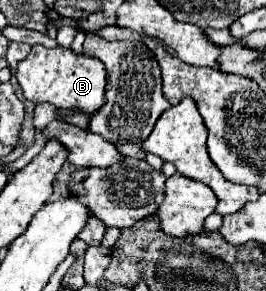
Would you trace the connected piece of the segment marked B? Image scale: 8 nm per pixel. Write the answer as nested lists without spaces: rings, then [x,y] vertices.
[[[42,44],[32,46],[28,58],[18,64],[16,78],[22,86],[26,100],[40,104],[50,102],[56,108],[80,108],[88,114],[96,112],[104,104],[104,86],[106,86],[106,68],[98,58],[76,54],[72,48],[56,46],[46,48]]]

